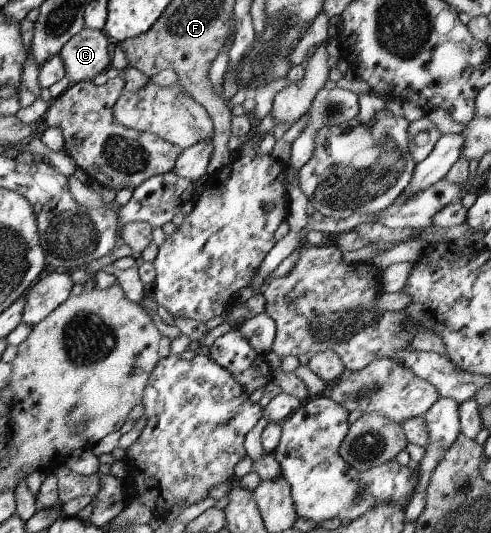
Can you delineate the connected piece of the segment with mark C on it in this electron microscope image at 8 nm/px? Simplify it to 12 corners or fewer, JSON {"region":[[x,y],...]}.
{"region":[[82,27],[57,54],[70,84],[111,64],[110,38]]}

